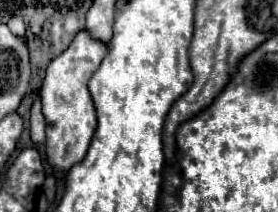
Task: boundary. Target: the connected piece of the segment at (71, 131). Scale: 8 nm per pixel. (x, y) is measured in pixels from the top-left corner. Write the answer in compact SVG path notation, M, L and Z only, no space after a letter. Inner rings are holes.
M81 30L75 36L75 40L69 44L69 48L47 66L47 76L41 86L41 104L47 122L45 154L49 166L53 168L55 178L59 180L65 180L69 168L79 164L87 154L91 136L97 126L95 106L87 90L87 82L91 74L99 68L105 54L107 54L107 46L99 44L99 40L91 40L91 36L87 36L87 30Z

